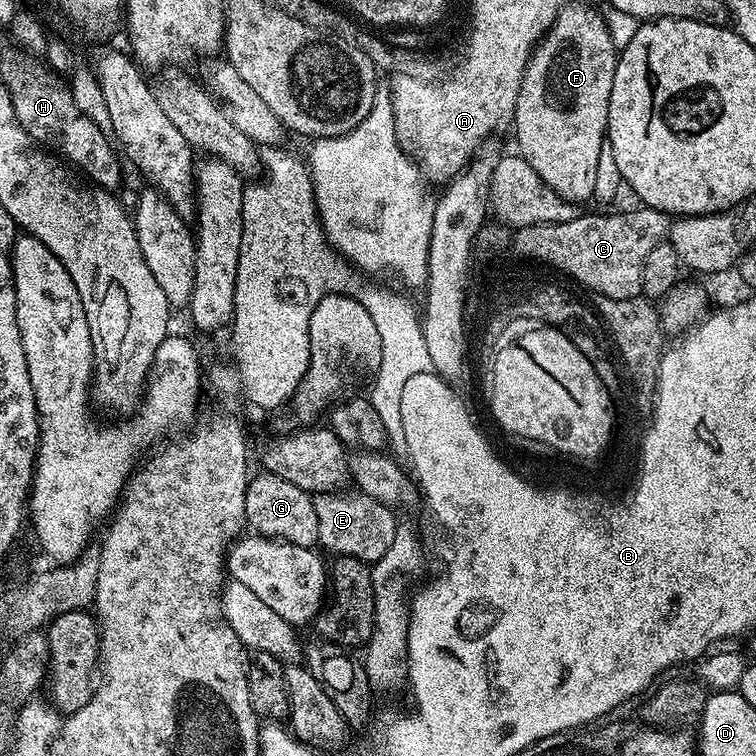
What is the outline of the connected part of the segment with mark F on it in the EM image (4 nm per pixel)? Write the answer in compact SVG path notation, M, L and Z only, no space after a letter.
M565 3L556 20L540 37L540 43L524 68L522 86L518 90L518 106L514 121L518 155L531 166L562 198L580 206L583 200L592 200L596 194L598 162L606 151L608 130L608 99L614 86L614 70L618 44L612 41L608 24L592 8L584 4Z

